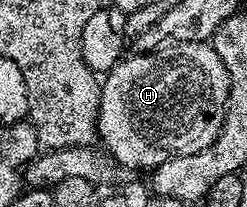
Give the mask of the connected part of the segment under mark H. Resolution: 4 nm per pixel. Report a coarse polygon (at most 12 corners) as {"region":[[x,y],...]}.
{"region":[[200,40],[122,58],[97,134],[122,168],[199,154],[229,81]]}

